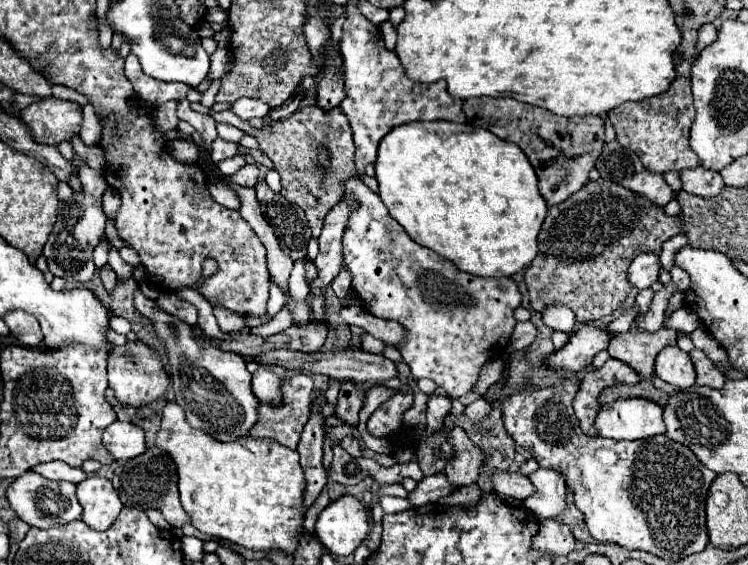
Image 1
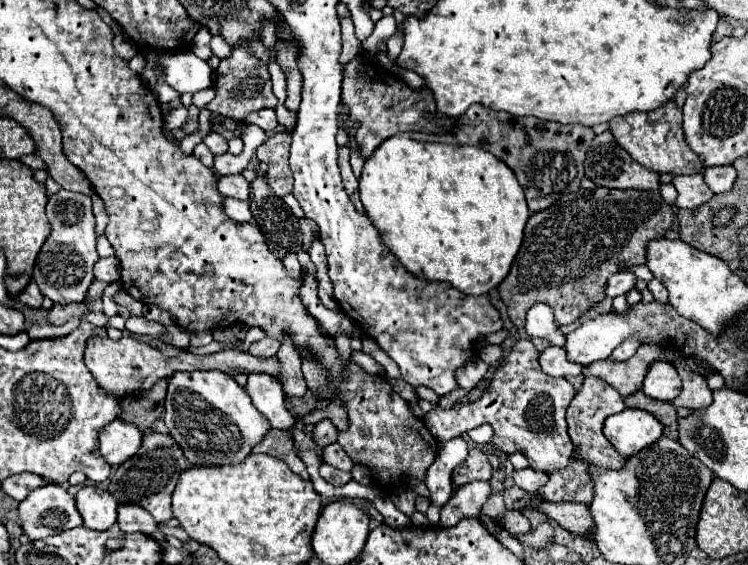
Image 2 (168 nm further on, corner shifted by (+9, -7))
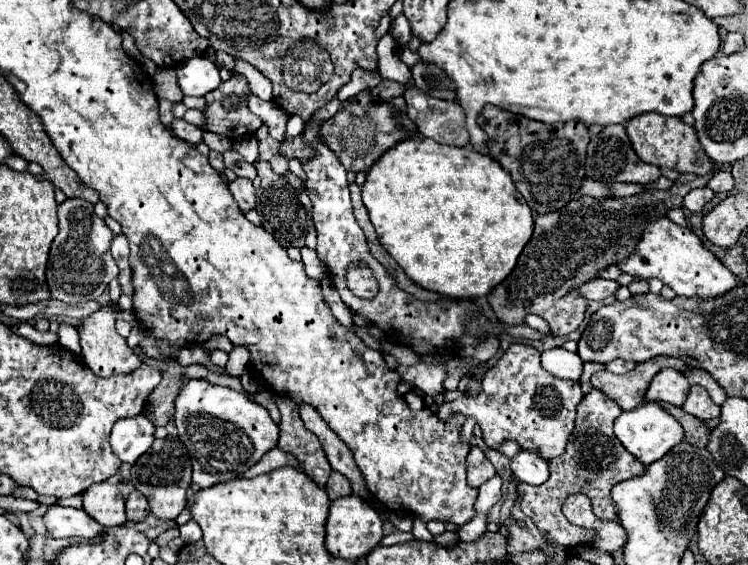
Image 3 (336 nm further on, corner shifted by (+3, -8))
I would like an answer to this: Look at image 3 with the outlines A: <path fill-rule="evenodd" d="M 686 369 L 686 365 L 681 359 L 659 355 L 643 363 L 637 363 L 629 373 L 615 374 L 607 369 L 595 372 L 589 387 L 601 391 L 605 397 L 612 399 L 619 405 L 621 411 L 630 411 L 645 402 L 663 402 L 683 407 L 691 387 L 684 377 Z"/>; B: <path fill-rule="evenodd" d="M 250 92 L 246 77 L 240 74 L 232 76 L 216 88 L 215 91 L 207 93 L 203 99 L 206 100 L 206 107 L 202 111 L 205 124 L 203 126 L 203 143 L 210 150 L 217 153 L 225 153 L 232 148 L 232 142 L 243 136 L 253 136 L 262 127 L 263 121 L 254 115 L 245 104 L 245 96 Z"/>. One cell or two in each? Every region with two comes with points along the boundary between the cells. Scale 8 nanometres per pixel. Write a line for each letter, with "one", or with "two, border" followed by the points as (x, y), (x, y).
A: two, border (683, 374), (675, 368), (662, 368), (649, 381), (644, 394), (645, 401)
B: two, border (204, 131), (216, 132), (225, 136), (231, 142)

